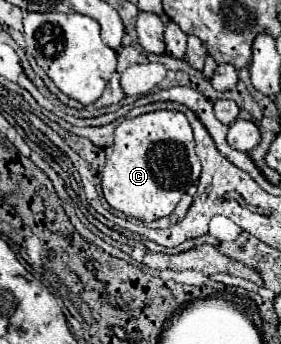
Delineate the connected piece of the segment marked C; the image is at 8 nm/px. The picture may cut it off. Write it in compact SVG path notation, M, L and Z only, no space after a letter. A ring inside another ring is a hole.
M159 110L125 118L115 128L115 142L107 150L107 162L101 172L101 188L109 206L129 218L151 222L169 216L185 190L199 180L201 164L195 154L191 126L181 112Z

